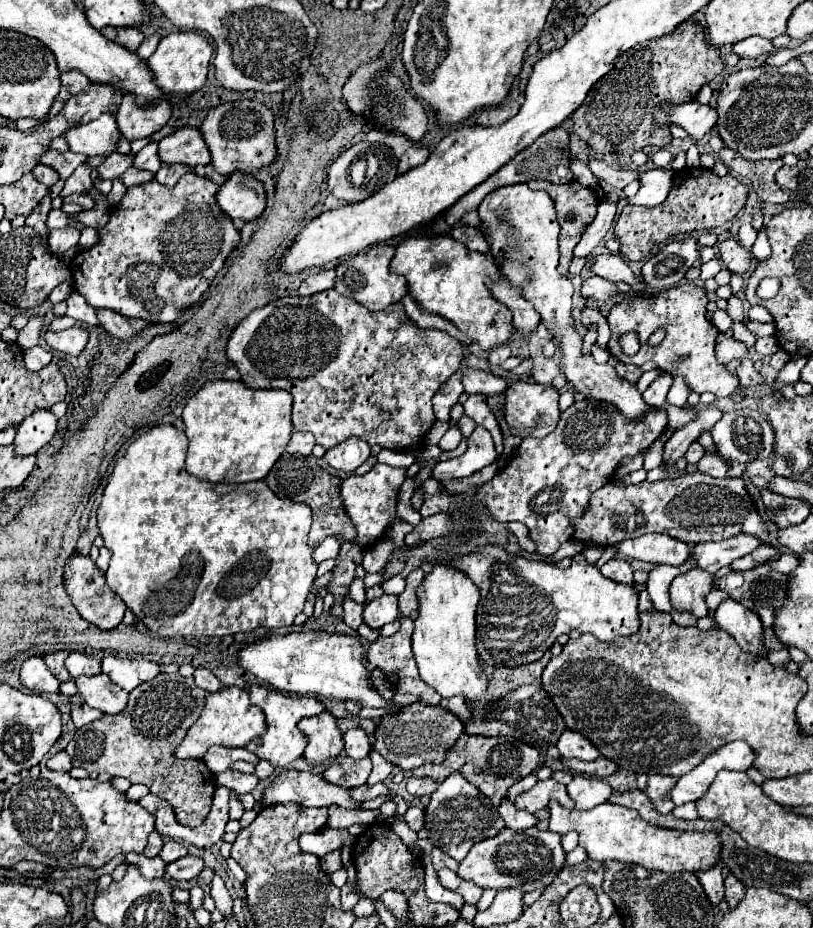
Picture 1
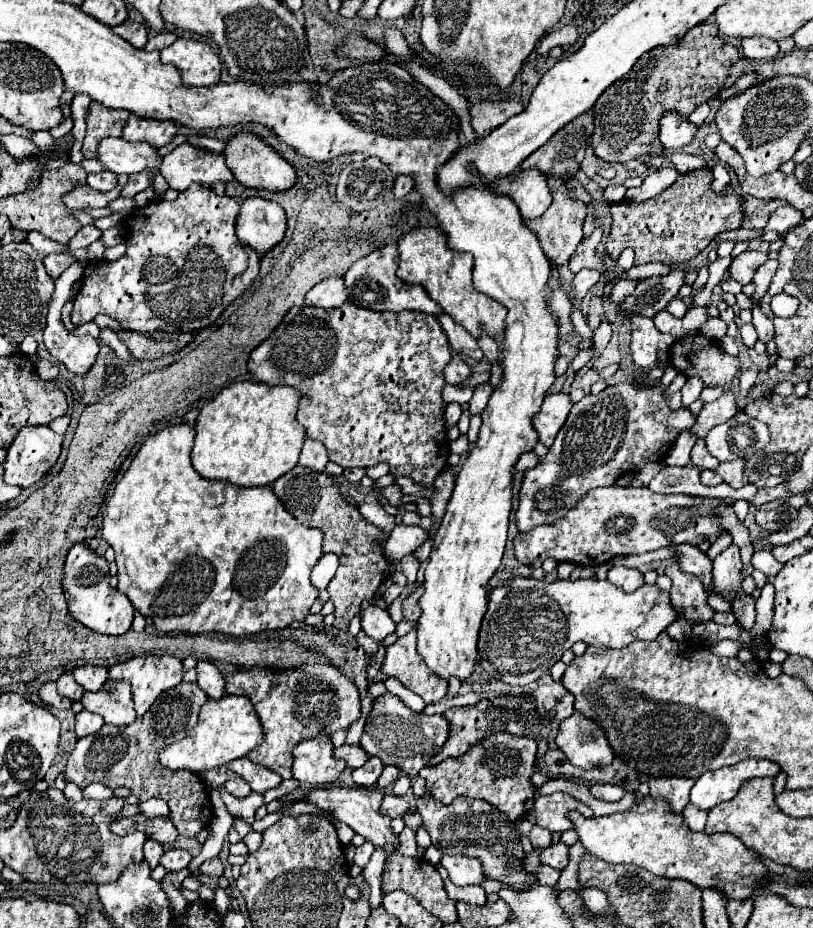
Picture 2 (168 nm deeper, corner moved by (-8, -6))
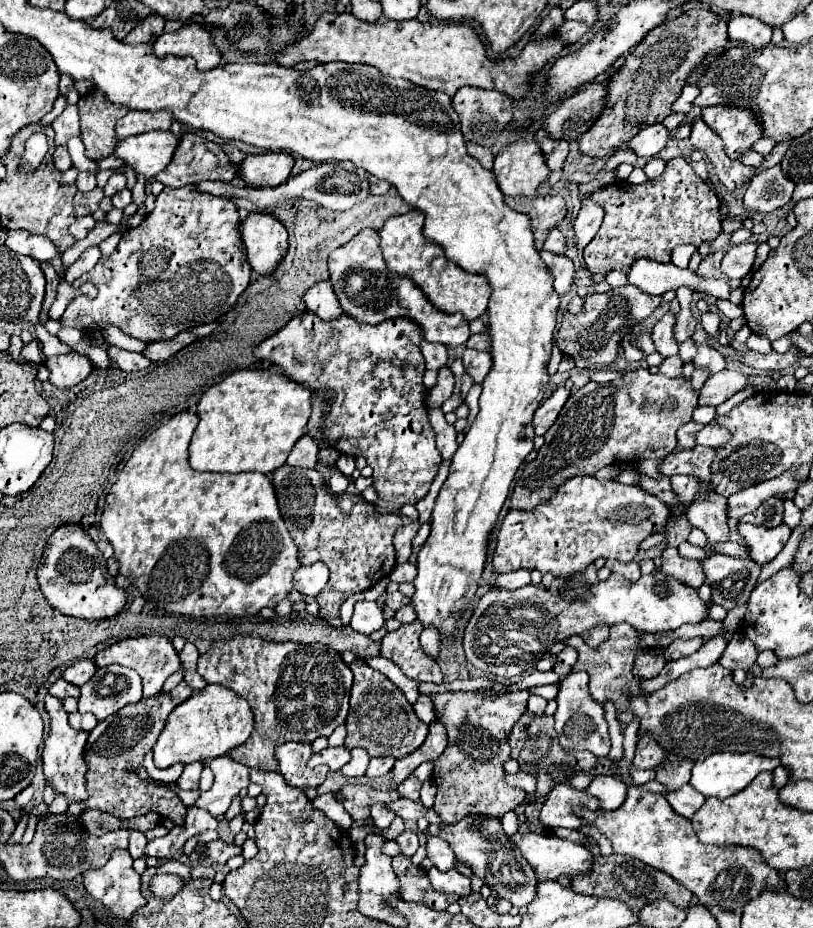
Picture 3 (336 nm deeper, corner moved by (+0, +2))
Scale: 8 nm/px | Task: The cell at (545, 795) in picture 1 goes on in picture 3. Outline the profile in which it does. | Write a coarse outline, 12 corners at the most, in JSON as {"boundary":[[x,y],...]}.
{"boundary":[[556,785],[540,811],[542,825],[580,829],[574,807],[600,809],[590,793]]}

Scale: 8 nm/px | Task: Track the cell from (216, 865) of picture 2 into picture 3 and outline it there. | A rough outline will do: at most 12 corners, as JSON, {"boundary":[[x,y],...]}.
{"boundary":[[224,841],[206,845],[212,863],[226,863],[242,853],[242,847]]}

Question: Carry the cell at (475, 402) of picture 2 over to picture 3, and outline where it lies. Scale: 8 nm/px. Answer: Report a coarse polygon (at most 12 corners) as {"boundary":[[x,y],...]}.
{"boundary":[[466,349],[462,355],[466,371],[482,383],[492,369],[492,355]]}

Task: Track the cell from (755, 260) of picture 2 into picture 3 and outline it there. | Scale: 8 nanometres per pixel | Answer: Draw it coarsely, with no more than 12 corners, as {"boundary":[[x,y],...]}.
{"boundary":[[754,241],[736,245],[724,255],[720,269],[730,281],[750,273]]}

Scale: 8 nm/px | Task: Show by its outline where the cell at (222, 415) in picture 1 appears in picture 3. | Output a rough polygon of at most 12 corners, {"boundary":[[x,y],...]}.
{"boundary":[[234,371],[198,403],[196,471],[272,473],[312,389]]}

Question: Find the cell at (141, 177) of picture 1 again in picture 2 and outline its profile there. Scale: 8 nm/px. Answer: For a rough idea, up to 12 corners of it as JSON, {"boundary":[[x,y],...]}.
{"boundary":[[74,185],[64,193],[70,209],[106,207],[120,197],[121,186],[100,193],[90,185]]}

